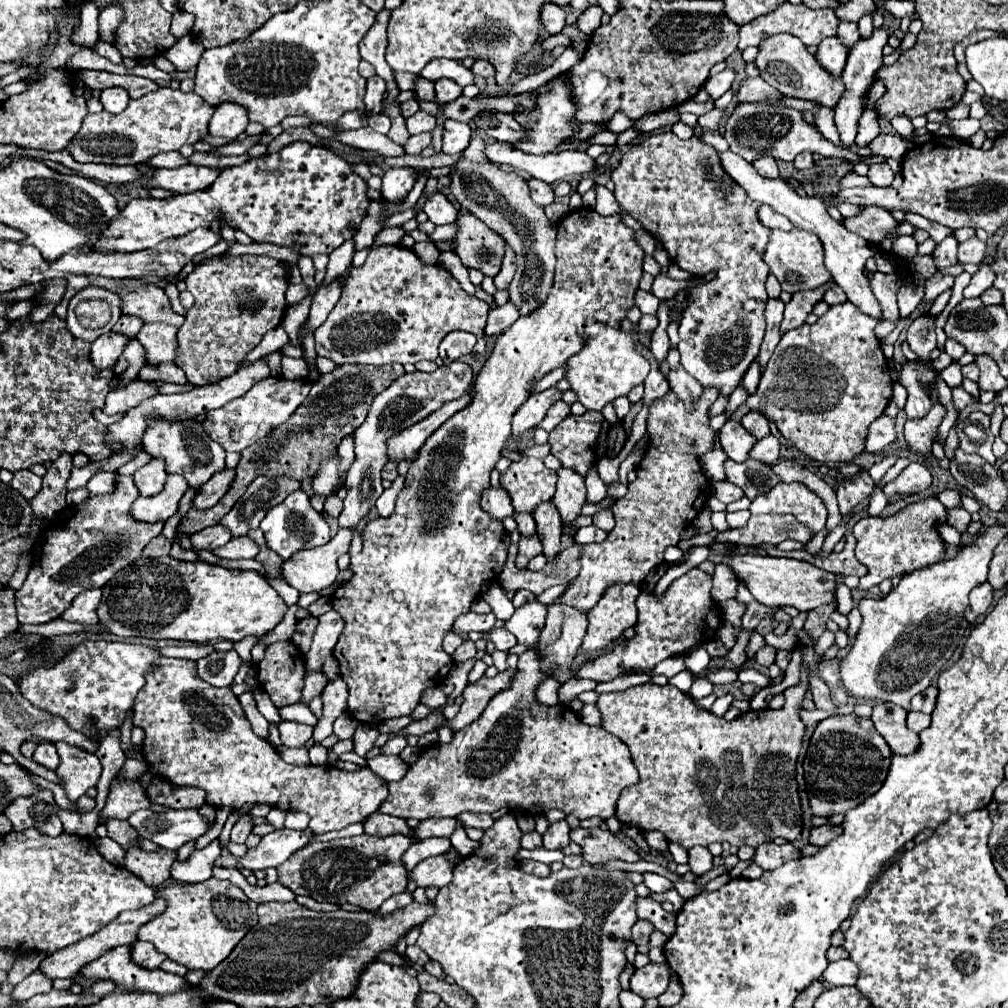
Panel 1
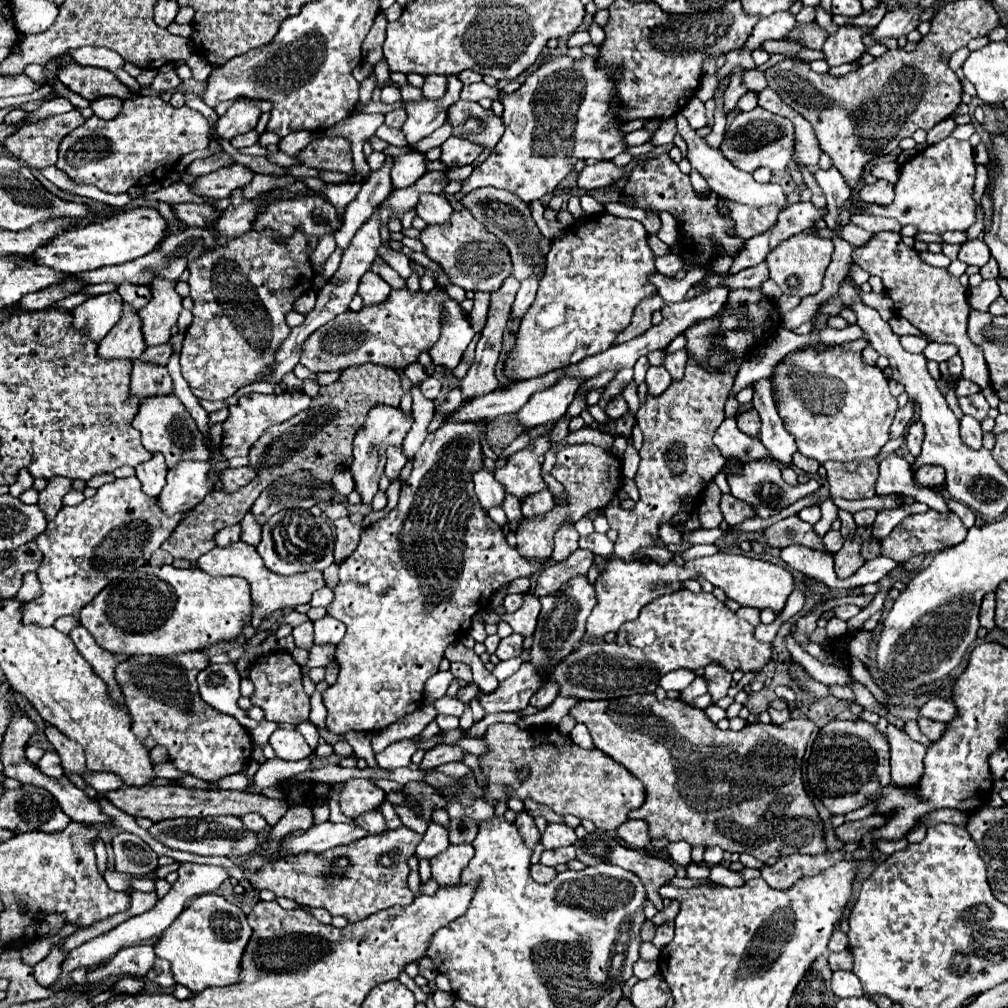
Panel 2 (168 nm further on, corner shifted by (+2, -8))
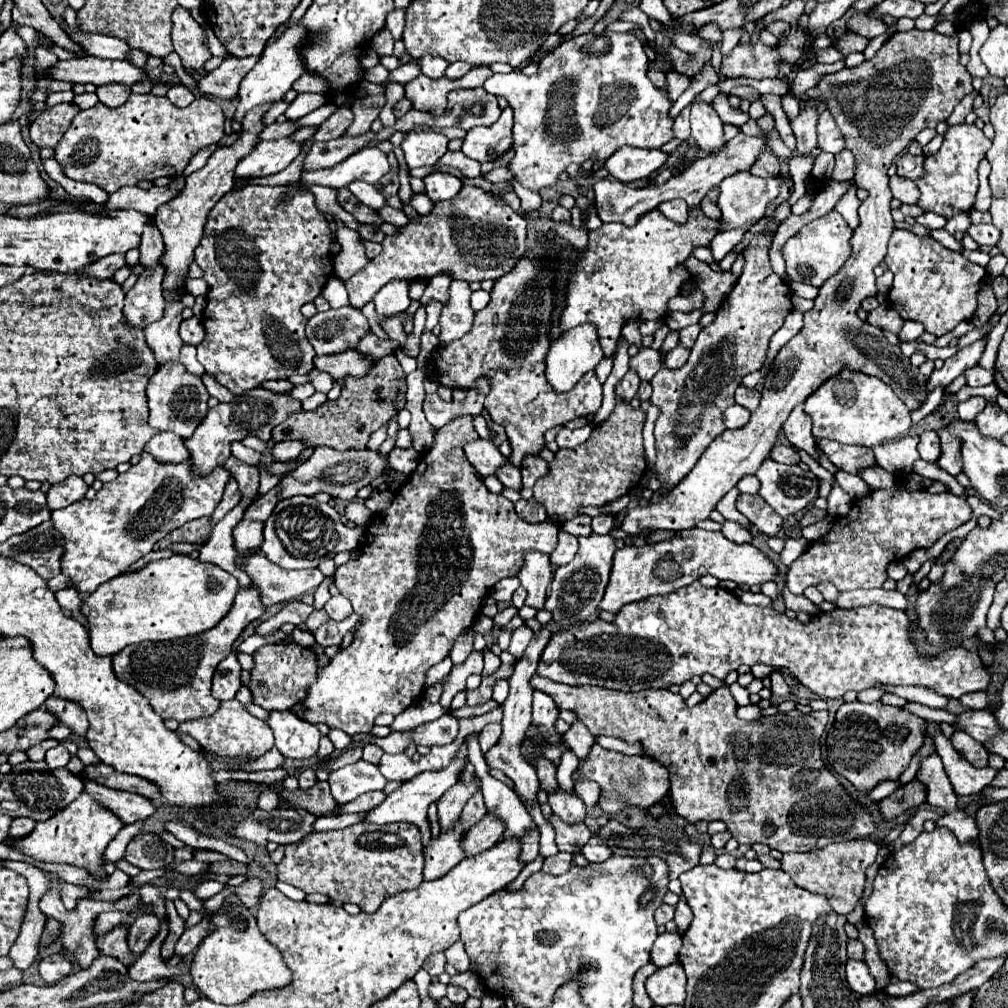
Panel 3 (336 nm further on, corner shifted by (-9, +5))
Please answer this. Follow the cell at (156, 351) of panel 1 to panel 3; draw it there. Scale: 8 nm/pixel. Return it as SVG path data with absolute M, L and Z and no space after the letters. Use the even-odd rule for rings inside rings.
M269 105L263 107L255 107L255 111L249 111L243 119L243 133L241 137L231 145L231 147L223 147L219 151L215 151L207 165L195 173L191 173L185 179L185 187L179 191L179 195L175 199L171 199L171 203L165 203L163 207L159 207L159 211L153 215L157 229L163 235L165 241L165 251L163 251L163 267L165 267L165 277L163 277L163 289L171 295L177 295L179 301L183 305L193 305L195 297L187 291L187 271L189 265L193 263L193 251L201 241L203 235L203 227L205 227L205 219L207 213L213 209L213 205L227 193L233 189L233 169L237 165L239 159L243 159L255 145L257 145L257 135L263 129L261 117L265 115L265 111L269 109Z

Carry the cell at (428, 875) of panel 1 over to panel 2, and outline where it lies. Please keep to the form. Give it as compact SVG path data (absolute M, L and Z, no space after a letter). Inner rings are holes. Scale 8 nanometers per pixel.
M458 844L448 846L440 856L434 856L430 860L432 864L432 876L440 882L440 886L452 886L460 882L460 872L468 866L468 862L474 856L472 844Z

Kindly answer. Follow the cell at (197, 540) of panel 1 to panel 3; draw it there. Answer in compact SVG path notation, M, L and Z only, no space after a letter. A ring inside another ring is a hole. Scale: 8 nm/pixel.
M271 489L267 495L263 495L263 497L257 497L247 509L245 509L245 519L255 519L255 521L261 521L261 523L265 523L267 519L269 519L269 515L271 515L271 511L275 509L275 505L277 505L277 489Z

